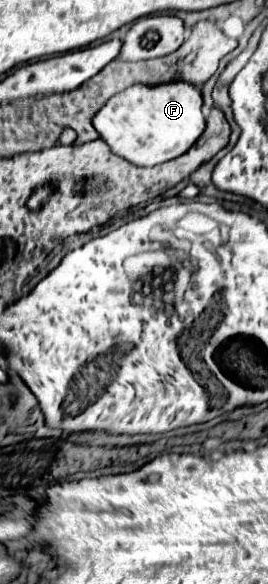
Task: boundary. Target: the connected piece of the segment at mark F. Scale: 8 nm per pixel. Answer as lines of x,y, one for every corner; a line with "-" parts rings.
176,81
160,87
136,85
124,89
96,113
92,125
116,155
140,167
154,167
186,153
202,135
206,119
202,115
200,89
190,83

